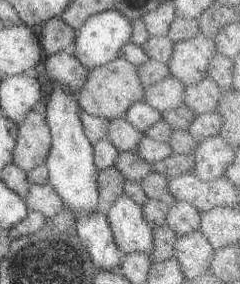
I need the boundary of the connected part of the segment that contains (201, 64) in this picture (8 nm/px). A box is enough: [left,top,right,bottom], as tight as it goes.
[168,34,215,84]

